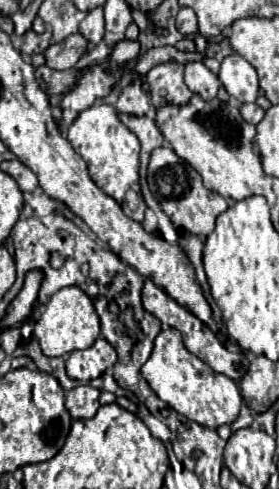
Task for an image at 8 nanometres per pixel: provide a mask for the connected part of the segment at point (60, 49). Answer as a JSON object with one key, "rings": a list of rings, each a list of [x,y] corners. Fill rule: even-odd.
{"rings":[[[71,35],[67,39],[73,39],[73,45],[59,45],[59,43],[55,43],[55,45],[51,45],[45,51],[47,65],[51,69],[69,69],[69,67],[75,67],[77,61],[85,55],[89,41],[83,35]]]}

